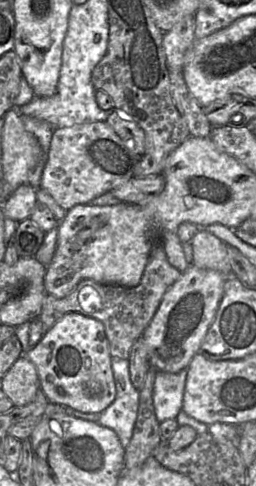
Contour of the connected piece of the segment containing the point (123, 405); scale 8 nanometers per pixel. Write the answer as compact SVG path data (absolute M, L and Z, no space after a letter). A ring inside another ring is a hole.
M112 357L111 361L116 397L112 404L100 413L97 423L115 431L126 450L138 416L140 390L131 382L129 360Z

